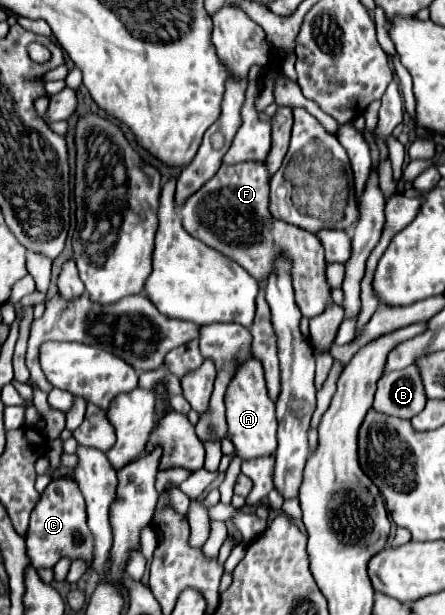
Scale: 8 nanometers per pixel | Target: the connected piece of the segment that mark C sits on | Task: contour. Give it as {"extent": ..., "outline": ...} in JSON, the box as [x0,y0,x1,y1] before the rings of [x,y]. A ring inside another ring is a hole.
{"extent":[26,478,94,568],"outline":[[[52,478],[42,492],[36,508],[32,510],[28,532],[26,532],[26,554],[34,568],[54,568],[60,558],[84,560],[86,568],[94,560],[94,538],[86,524],[86,500],[72,478]]]}

